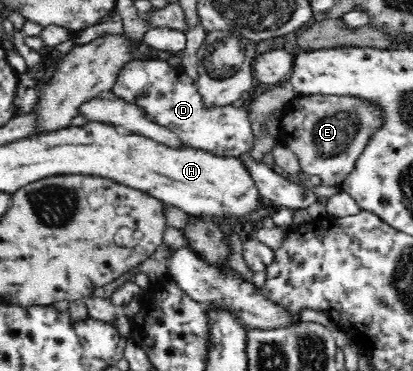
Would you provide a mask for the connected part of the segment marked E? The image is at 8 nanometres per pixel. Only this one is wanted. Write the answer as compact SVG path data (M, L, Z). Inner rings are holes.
M297 95L284 106L276 124L278 144L286 146L302 166L303 173L319 176L325 186L340 186L355 171L368 143L388 124L387 106L378 101L348 95Z

